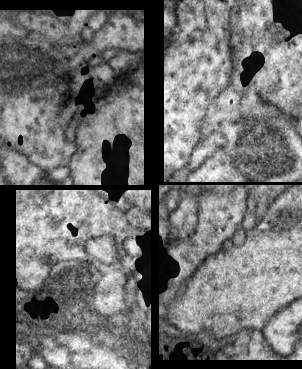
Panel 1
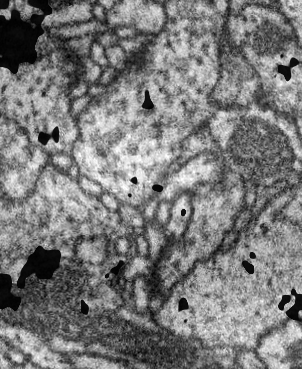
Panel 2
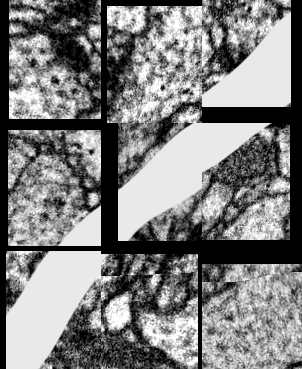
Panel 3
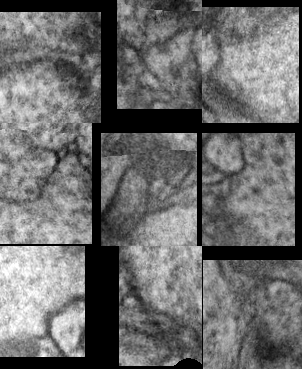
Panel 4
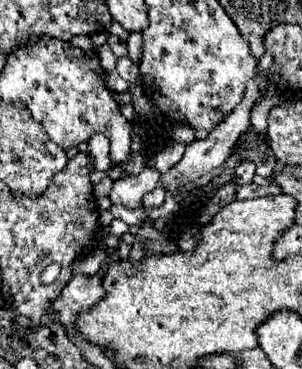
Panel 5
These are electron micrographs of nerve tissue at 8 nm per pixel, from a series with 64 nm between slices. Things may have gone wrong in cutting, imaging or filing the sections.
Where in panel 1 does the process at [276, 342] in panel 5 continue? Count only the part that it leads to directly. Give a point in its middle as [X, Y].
[296, 322]

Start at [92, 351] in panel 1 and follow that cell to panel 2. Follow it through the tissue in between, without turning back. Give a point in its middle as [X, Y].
[104, 368]

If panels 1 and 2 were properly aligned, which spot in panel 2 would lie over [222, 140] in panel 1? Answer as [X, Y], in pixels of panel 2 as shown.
[218, 134]

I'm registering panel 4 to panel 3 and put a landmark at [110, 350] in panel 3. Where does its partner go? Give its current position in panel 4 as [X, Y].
[204, 93]

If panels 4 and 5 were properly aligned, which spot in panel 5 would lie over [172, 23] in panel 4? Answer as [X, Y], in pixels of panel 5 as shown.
[146, 160]

